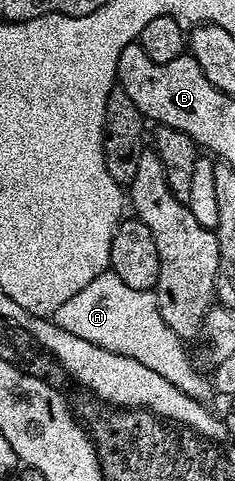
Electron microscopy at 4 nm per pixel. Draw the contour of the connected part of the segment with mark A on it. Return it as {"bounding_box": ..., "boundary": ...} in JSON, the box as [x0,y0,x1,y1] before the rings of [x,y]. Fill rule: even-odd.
{"bounding_box":[50,268,218,407],"boundary":[[[109,268],[94,276],[82,292],[70,296],[70,300],[66,300],[66,304],[55,310],[50,318],[58,328],[70,332],[70,336],[78,336],[78,340],[86,340],[118,356],[138,360],[138,364],[158,372],[162,380],[170,380],[170,384],[174,384],[178,392],[190,396],[190,400],[207,407],[213,405],[212,401],[217,401],[218,395],[211,377],[192,367],[192,360],[184,347],[187,346],[185,339],[174,333],[166,320],[162,320],[155,290],[130,288],[130,284],[123,282]]]}

